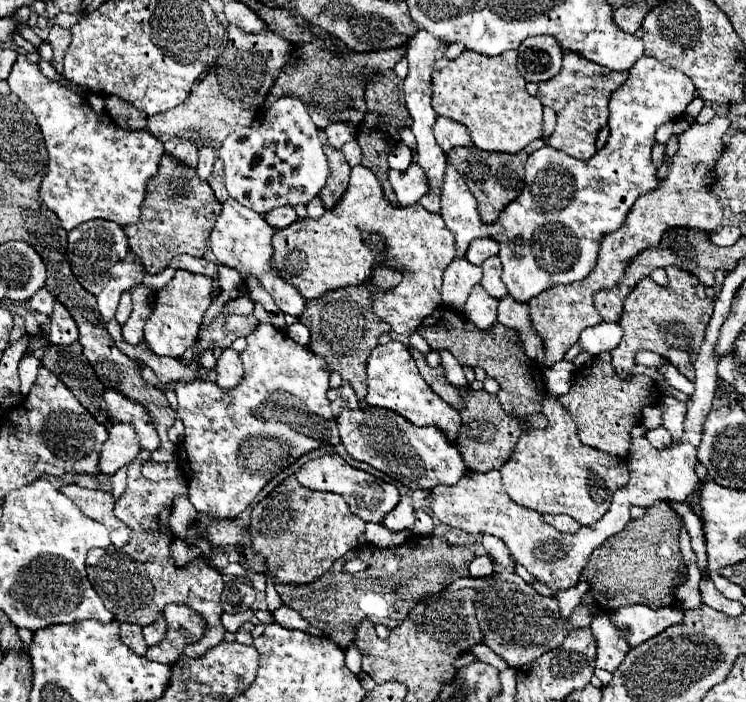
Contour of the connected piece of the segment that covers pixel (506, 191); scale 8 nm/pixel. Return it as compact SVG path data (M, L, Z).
M536 140L536 144L532 144L532 148L520 150L518 154L506 154L506 152L484 152L476 146L462 146L462 148L452 148L448 152L448 164L452 164L458 174L464 178L464 182L468 184L472 196L478 202L478 212L482 216L484 222L494 222L500 212L520 196L522 188L524 188L524 164L526 158L532 150L542 148L544 142Z

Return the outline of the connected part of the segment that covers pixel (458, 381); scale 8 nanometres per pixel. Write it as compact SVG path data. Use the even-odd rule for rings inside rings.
M442 350L440 356L442 356L442 368L444 368L444 374L446 374L446 380L454 386L466 386L468 380L464 378L464 370L458 364L458 360L446 350Z

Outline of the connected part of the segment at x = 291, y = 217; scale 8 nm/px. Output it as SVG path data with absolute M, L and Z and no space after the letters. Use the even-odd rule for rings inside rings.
M284 206L284 208L274 208L272 212L268 212L268 216L264 216L264 220L268 220L268 224L272 228L286 228L298 220L298 214L294 212L292 206Z

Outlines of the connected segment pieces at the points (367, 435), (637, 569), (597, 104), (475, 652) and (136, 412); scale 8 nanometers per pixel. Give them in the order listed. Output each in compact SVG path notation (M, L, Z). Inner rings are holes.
M372 406L342 410L336 422L340 440L354 460L370 464L410 490L430 490L438 484L452 486L466 472L460 452L444 440L444 434L438 428L416 428L414 424L408 424L408 420L396 416L396 412Z
M668 502L652 504L642 520L632 520L620 534L608 538L596 548L584 566L580 580L590 584L596 606L610 614L616 608L644 604L648 608L664 608L678 604L672 588L678 584L678 568L684 564L680 546L680 516Z
M566 52L560 74L540 82L536 92L536 98L542 102L542 106L548 106L556 112L556 128L548 144L574 158L592 158L596 154L596 136L608 122L610 94L618 90L626 80L628 72L608 72L608 68L600 68L600 64L592 64L574 52Z
M484 642L474 644L474 646L470 648L470 654L472 654L472 656L476 656L478 660L482 660L482 662L488 662L488 664L496 666L500 672L508 668L508 666L504 666L504 660L498 660L498 656L496 656L496 654L494 654L494 652L484 644Z
M106 388L104 400L108 404L110 420L134 424L134 428L140 436L140 448L148 448L150 452L160 448L160 438L158 438L158 432L154 428L154 422L142 404L138 404L136 400L128 398L122 392L116 392L114 388Z

